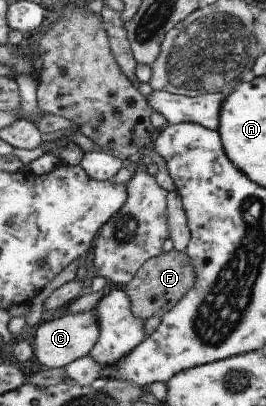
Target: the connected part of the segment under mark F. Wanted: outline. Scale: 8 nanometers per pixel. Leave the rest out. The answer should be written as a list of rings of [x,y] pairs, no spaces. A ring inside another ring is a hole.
[[[173,249],[152,258],[144,265],[136,277],[126,285],[124,291],[131,299],[131,305],[136,317],[150,319],[163,317],[195,286],[197,269],[192,258],[180,250]]]

